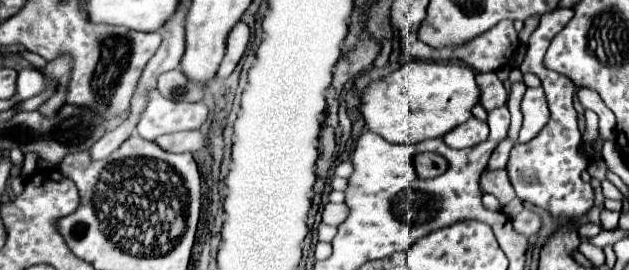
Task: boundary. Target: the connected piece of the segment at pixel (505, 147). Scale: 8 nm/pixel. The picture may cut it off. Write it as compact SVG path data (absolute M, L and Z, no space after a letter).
M506 136L506 138L496 146L496 150L492 152L490 162L488 162L488 168L492 168L492 170L504 168L506 162L508 162L508 154L510 154L510 150L514 148L514 144L516 144L516 142L512 142L512 140Z

